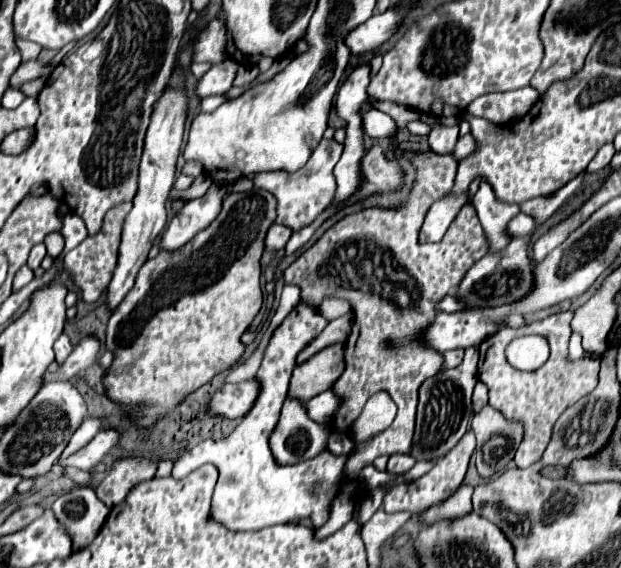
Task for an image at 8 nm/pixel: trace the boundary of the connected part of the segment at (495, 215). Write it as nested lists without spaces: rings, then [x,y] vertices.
[[[486,179],[480,181],[480,189],[472,197],[472,205],[478,211],[480,223],[482,223],[484,231],[486,231],[486,237],[488,237],[488,243],[490,243],[492,251],[504,249],[510,243],[510,239],[504,233],[506,225],[520,211],[520,207],[498,201],[492,187],[490,187],[490,183]]]

